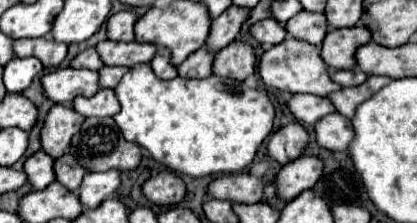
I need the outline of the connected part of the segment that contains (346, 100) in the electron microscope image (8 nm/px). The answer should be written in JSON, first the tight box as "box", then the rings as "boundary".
{"box":[327,76,391,118],"boundary":[[[369,76],[365,84],[355,86],[355,88],[341,88],[339,92],[329,94],[327,98],[337,106],[337,112],[341,112],[347,118],[353,118],[357,106],[371,98],[375,92],[379,92],[383,86],[387,86],[391,78],[387,76]]]}

